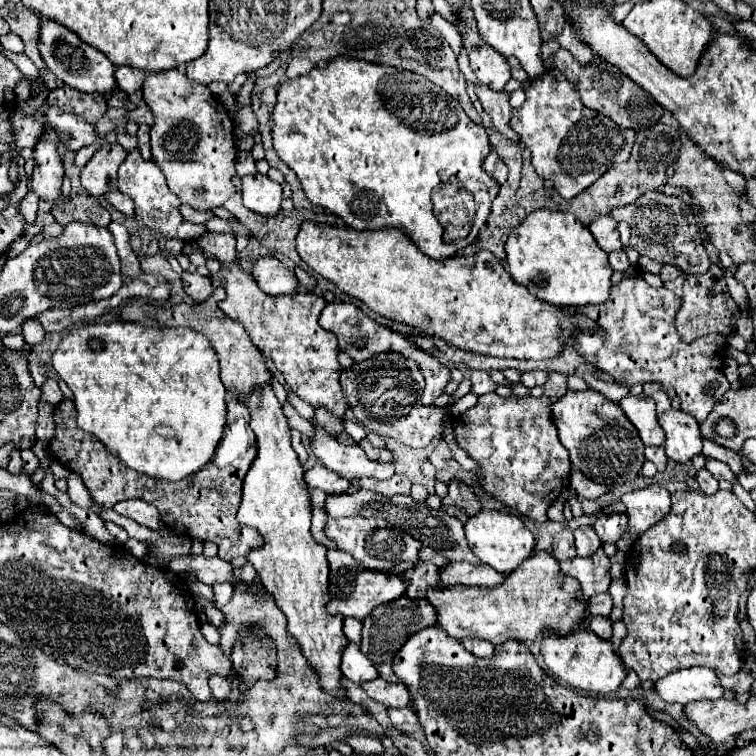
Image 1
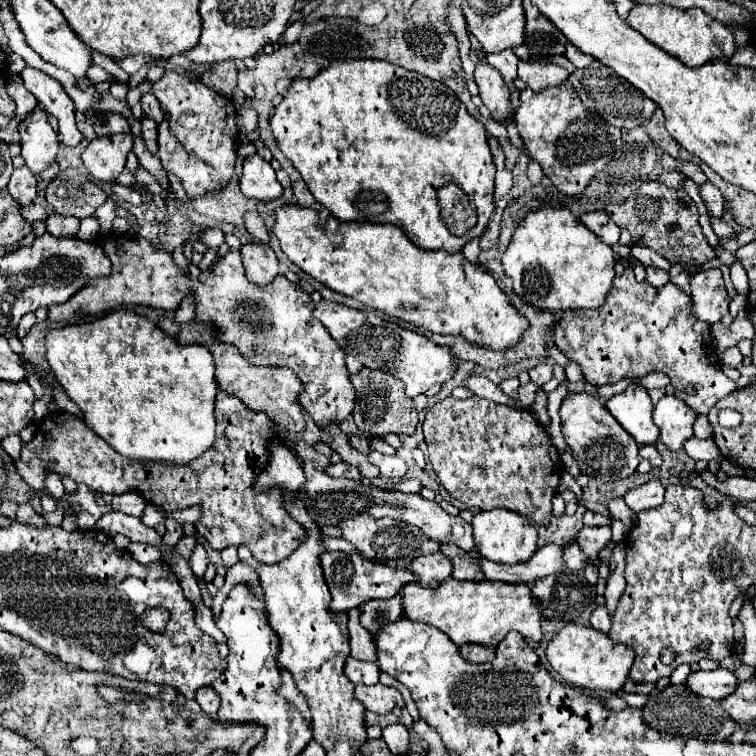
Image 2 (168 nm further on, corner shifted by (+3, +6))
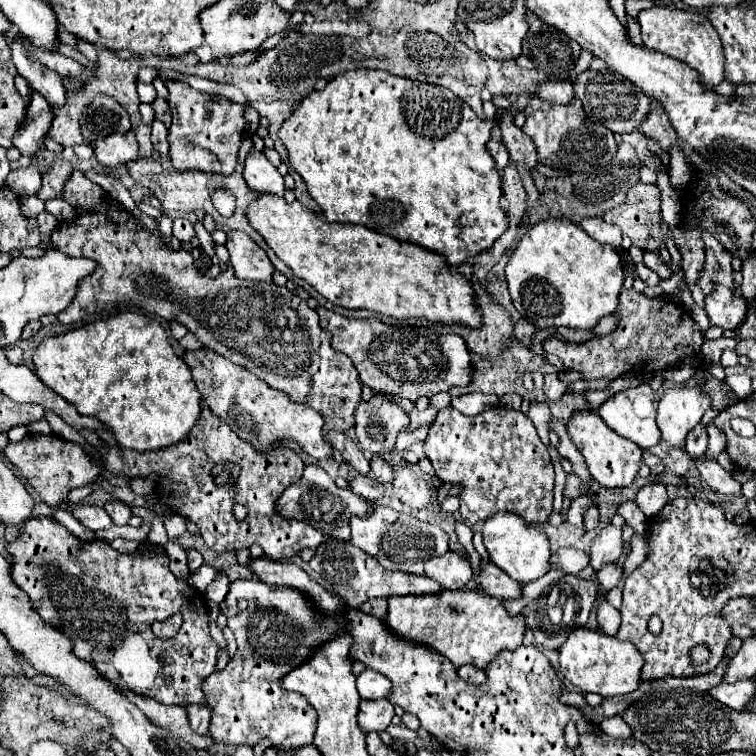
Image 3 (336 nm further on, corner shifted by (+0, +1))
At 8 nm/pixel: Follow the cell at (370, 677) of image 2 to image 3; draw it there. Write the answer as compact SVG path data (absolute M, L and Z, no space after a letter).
M365 669L357 677L357 689L359 689L359 695L363 699L383 699L383 697L389 695L391 685L389 685L387 677L383 677L381 673Z

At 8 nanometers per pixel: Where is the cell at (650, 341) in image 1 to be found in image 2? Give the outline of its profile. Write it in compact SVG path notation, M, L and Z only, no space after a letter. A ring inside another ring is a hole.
M626 268L622 276L614 278L614 284L608 292L604 306L586 312L584 310L564 312L560 324L554 328L554 346L568 360L576 362L582 368L584 380L592 386L614 384L622 378L642 378L650 372L664 372L672 380L674 396L684 400L698 414L708 414L718 400L726 398L730 392L736 390L736 382L732 382L720 368L718 356L712 346L710 326L706 322L696 320L690 308L692 308L690 296L686 296L684 290L680 290L672 282L664 284L662 288L654 288L646 280L636 282L632 268ZM688 386L696 388L692 396L686 394Z

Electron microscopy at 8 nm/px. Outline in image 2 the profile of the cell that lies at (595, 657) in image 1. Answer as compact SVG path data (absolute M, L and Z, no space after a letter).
M566 624L548 644L546 658L550 666L564 678L568 684L590 690L610 690L616 692L628 680L630 666L634 662L634 650L626 644L618 644L608 638L608 634L580 624Z

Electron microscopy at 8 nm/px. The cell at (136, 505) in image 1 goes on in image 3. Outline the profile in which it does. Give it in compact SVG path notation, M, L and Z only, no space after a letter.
M111 501L111 503L107 503L105 511L109 513L109 517L113 517L115 525L127 525L127 521L133 515L131 507L127 503L123 503L123 501Z

